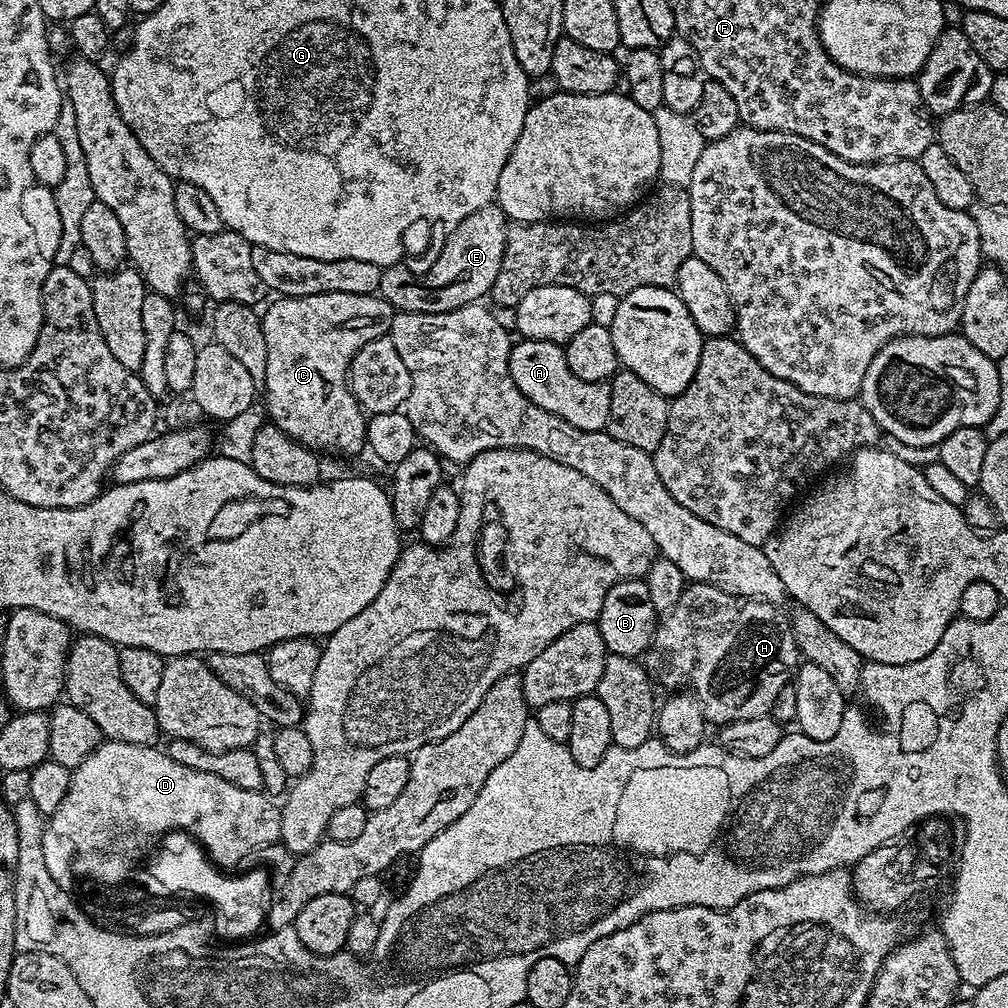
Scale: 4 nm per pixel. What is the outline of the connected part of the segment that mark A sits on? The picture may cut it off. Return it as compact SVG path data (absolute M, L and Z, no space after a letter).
M521 339L513 343L510 354L510 378L514 378L514 386L534 402L534 406L542 406L550 414L570 422L570 426L578 426L578 430L602 432L608 427L610 418L610 387L607 383L582 382L566 366L566 354L563 347L545 340Z

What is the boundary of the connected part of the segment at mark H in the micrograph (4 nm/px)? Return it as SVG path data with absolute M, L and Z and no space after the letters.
M689 583L674 610L659 617L652 644L644 653L642 663L659 687L661 684L664 688L672 688L668 690L689 688L702 706L709 725L723 726L746 718L767 716L772 711L774 698L789 687L802 660L789 617L780 611L777 605L767 604L764 600L726 594L709 584Z

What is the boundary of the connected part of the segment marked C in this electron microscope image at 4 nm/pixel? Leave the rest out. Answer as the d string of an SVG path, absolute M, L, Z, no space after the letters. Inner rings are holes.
M310 294L282 296L273 301L262 312L262 330L266 334L266 382L262 400L267 407L267 419L290 434L290 438L317 453L341 452L344 456L363 453L368 438L368 421L348 386L348 370L354 354L358 354L366 342L389 335L394 315L392 304L379 294Z

